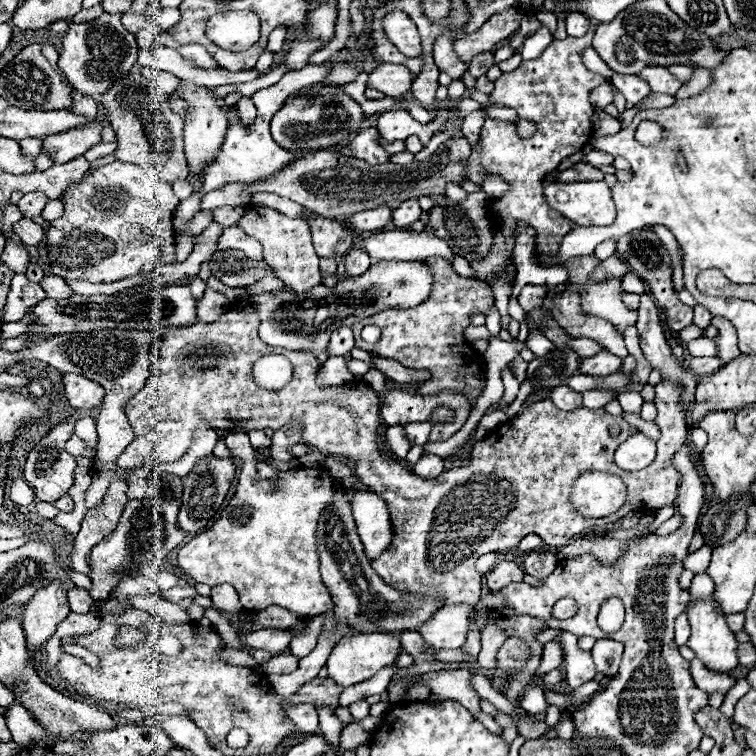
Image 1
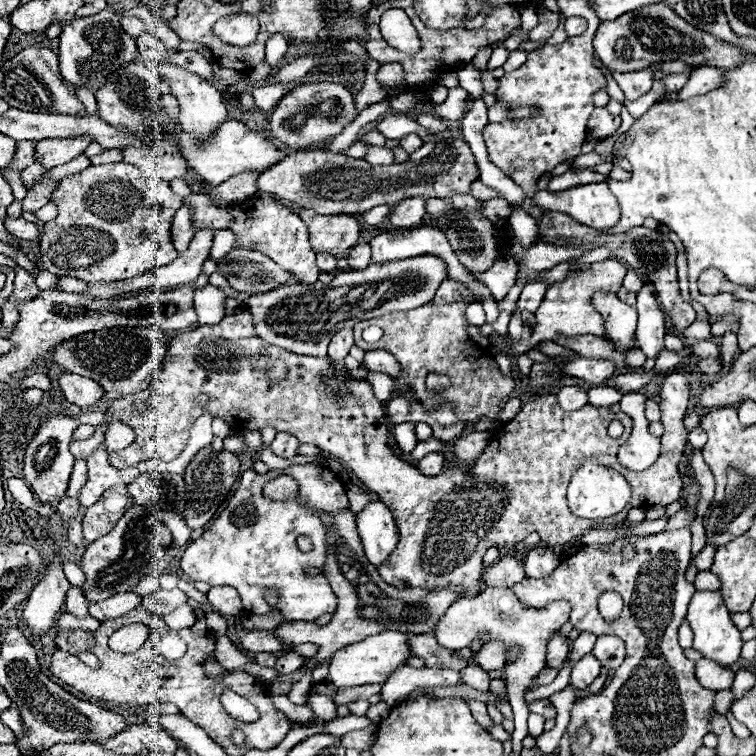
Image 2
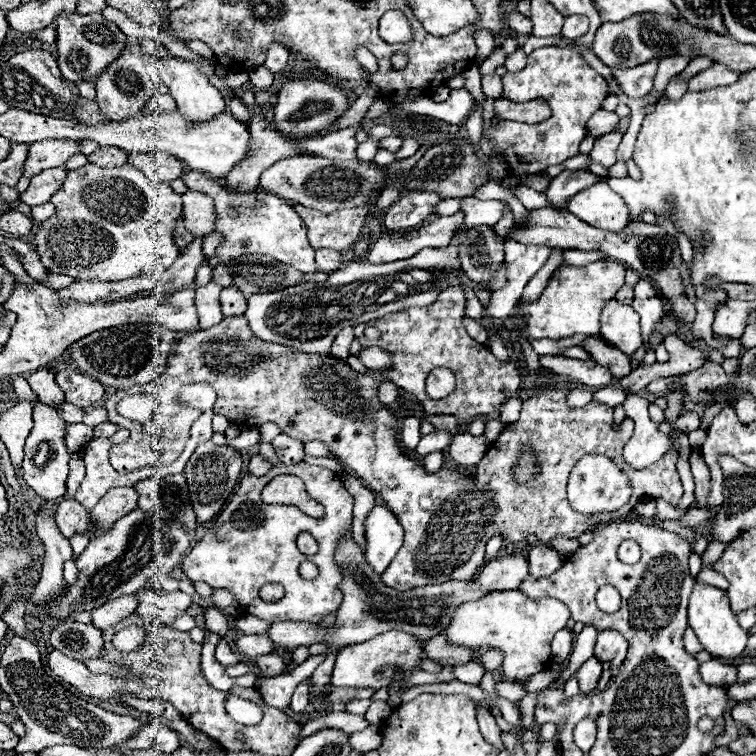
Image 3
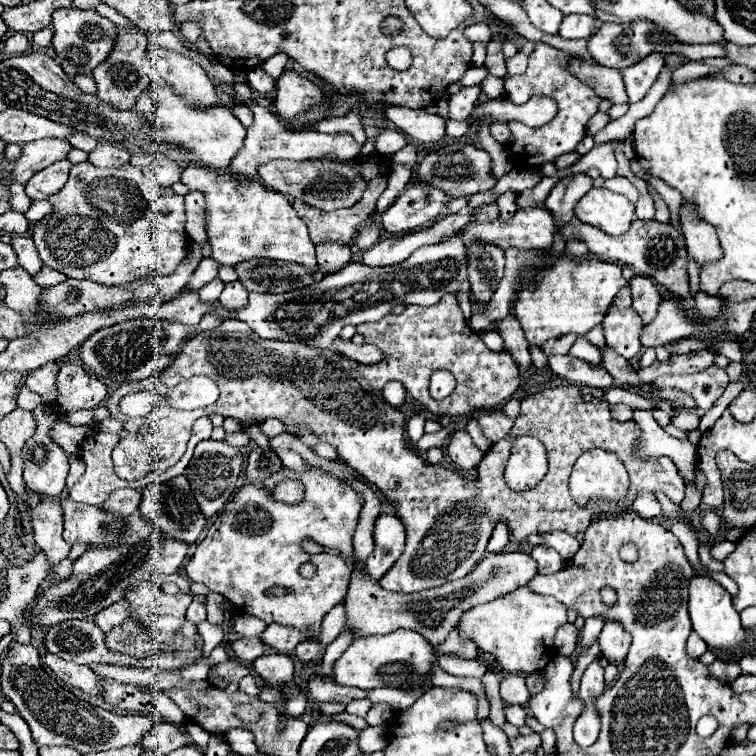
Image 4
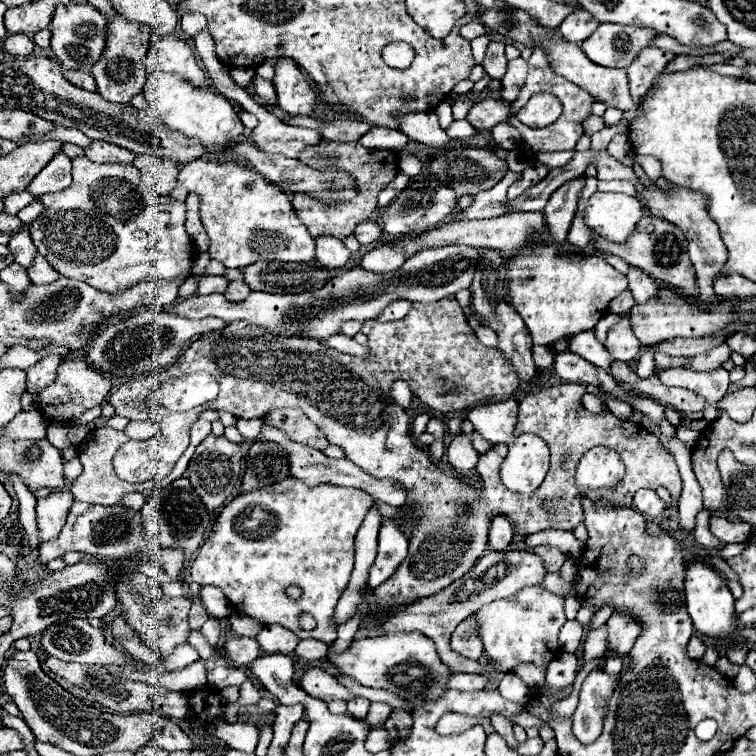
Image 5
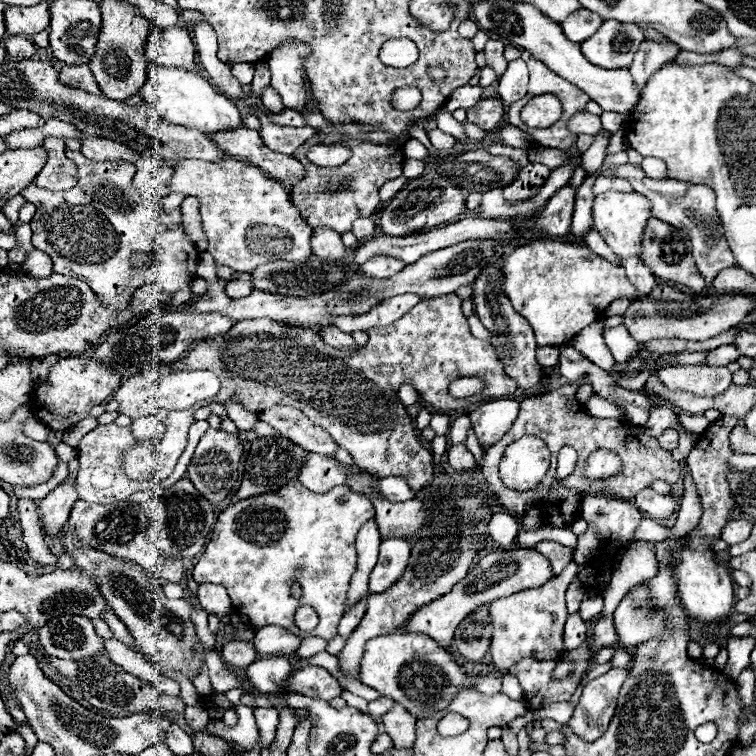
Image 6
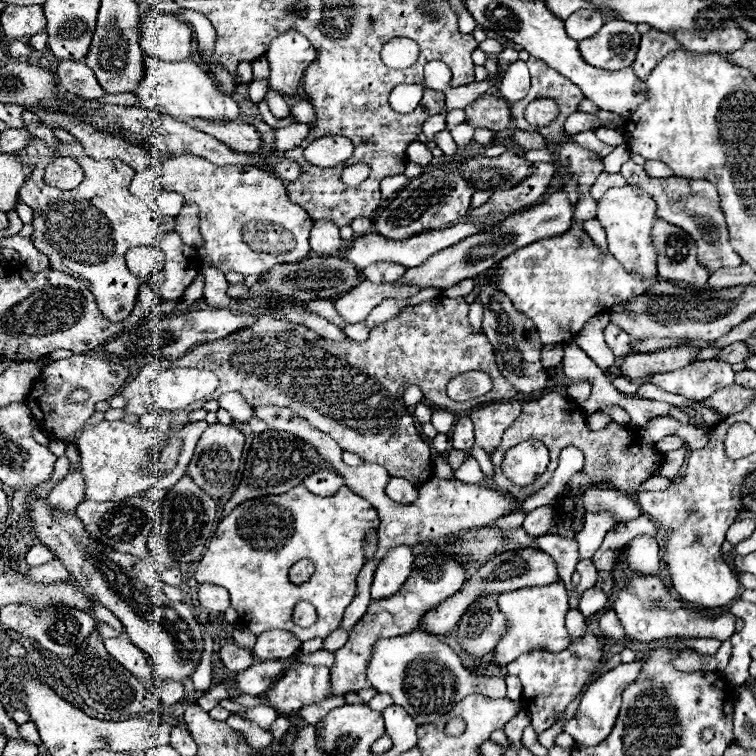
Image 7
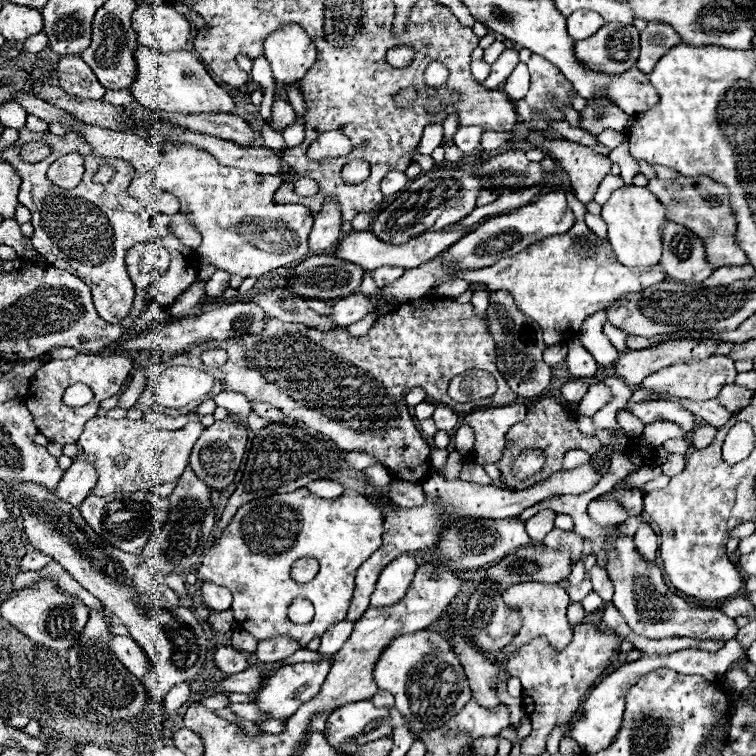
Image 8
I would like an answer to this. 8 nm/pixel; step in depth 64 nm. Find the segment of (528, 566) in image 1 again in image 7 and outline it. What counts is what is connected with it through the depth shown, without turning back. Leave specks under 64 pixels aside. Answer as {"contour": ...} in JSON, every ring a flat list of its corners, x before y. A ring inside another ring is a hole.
{"contour":[[546,534,538,538,538,548,548,552,558,562,560,578,570,580,570,572,578,564,578,542,574,538,562,538,558,534]]}

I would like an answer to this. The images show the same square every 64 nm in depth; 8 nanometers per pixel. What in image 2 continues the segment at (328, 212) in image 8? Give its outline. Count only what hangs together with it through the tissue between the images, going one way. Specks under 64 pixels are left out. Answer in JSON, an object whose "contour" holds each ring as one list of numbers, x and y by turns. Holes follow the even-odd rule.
{"contour":[[318,254,316,264,322,272,334,272,338,268,338,258,332,254]]}

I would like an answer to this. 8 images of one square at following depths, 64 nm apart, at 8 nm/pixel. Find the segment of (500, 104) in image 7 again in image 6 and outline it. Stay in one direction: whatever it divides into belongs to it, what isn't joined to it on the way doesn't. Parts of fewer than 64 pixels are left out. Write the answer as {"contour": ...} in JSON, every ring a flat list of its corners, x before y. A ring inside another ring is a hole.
{"contour":[[482,100,468,108,468,122,476,124,488,132,506,126,506,106,502,100]]}

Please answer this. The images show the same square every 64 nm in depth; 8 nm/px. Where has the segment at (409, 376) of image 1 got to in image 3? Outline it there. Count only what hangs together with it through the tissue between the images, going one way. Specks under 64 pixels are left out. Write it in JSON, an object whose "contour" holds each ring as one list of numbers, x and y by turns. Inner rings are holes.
{"contour":[[378,346,362,348,358,358,360,358,360,362,366,368,372,368,372,370,376,370,376,368,390,368,390,360,392,360,392,356,388,352,384,352,384,350,380,350]]}

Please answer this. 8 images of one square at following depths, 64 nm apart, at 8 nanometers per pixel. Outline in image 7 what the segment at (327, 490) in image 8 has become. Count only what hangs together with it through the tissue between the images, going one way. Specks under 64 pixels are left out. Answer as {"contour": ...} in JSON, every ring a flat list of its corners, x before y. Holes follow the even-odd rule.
{"contour":[[318,470,308,480,304,480,304,486,318,496,334,496,342,488,342,476,330,470]]}

